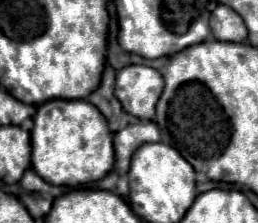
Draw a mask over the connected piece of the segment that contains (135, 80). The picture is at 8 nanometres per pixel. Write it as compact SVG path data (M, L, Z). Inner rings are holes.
M128 65L116 75L116 97L122 109L140 119L154 119L154 107L162 95L162 75L146 65Z

